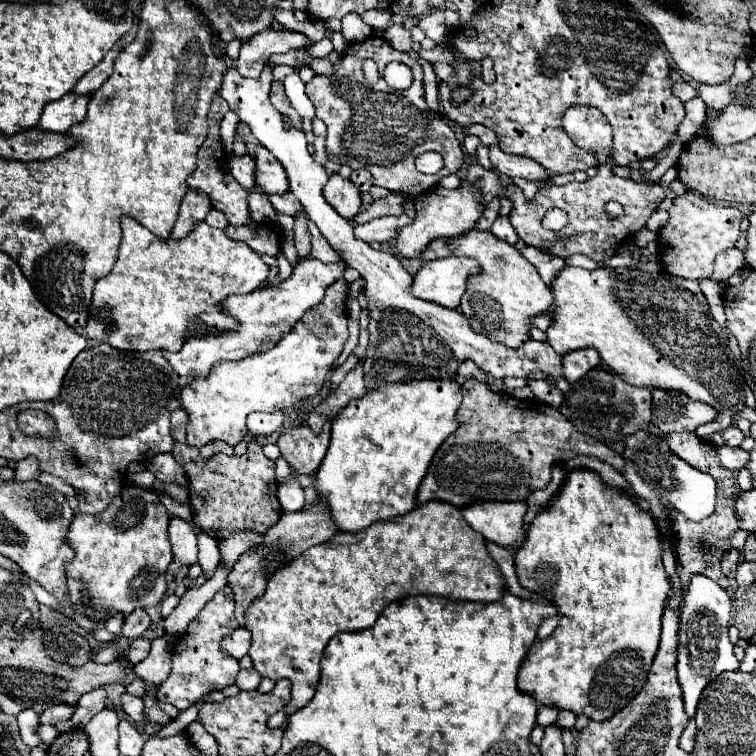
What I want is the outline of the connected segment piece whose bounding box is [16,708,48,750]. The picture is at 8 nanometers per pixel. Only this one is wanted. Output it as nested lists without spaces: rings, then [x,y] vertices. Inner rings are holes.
[[[26,708],[26,710],[22,710],[18,716],[16,716],[16,720],[18,720],[18,730],[20,730],[20,740],[26,744],[26,746],[30,746],[30,748],[44,748],[48,749],[48,746],[41,740],[40,736],[38,736],[38,726],[40,726],[40,716],[34,712],[34,710],[30,710],[30,708]]]

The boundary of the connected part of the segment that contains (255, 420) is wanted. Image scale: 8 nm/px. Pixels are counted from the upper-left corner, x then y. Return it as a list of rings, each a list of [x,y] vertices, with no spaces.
[[[254,412],[248,416],[248,428],[250,432],[258,432],[262,436],[270,436],[272,432],[280,430],[284,422],[284,412]]]

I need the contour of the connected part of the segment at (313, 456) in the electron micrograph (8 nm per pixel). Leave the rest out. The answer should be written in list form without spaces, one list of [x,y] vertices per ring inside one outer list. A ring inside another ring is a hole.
[[[300,422],[292,426],[278,438],[278,448],[282,458],[290,464],[290,468],[298,474],[312,474],[318,470],[330,440],[330,422],[324,424],[322,434],[314,434],[308,424]]]

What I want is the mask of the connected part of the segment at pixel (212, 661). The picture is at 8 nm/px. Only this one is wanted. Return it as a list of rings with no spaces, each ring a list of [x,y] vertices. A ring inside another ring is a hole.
[[[228,586],[216,592],[216,596],[208,600],[198,616],[188,624],[186,632],[182,636],[176,636],[172,642],[172,670],[168,680],[158,686],[156,696],[160,702],[172,704],[180,712],[202,700],[202,696],[236,682],[236,674],[240,670],[238,660],[228,656],[220,646],[220,642],[238,628],[238,622],[234,618],[234,600],[226,594],[232,594]]]

